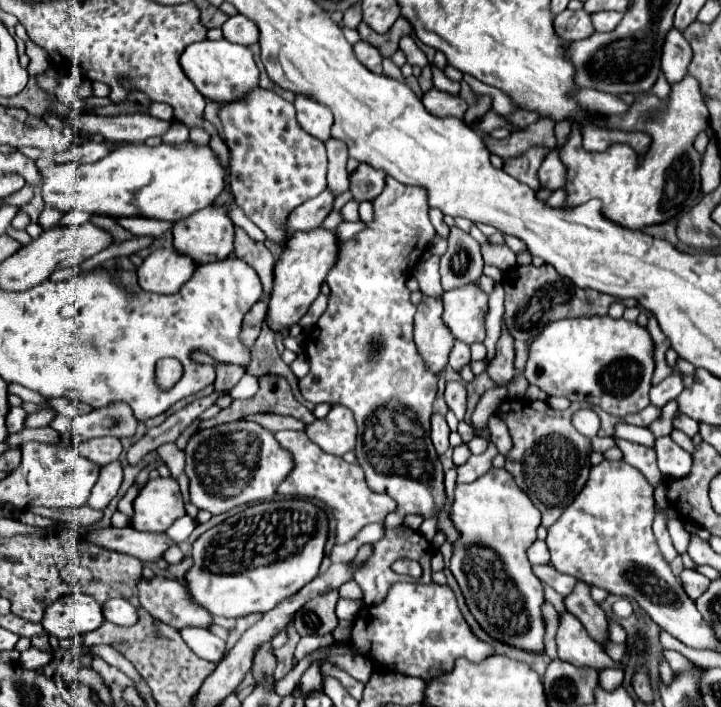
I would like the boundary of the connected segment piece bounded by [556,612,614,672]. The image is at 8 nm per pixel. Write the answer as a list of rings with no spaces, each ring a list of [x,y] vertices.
[[[568,612],[560,616],[556,644],[558,658],[572,662],[574,666],[594,668],[596,672],[602,672],[604,668],[614,668],[614,660],[602,650],[602,646],[598,646],[598,642],[594,642],[586,634],[582,622],[578,622],[578,618]]]

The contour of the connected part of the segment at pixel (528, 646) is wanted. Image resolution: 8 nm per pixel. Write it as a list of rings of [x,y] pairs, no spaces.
[[[488,470],[484,476],[470,484],[456,484],[456,496],[452,506],[452,522],[454,528],[460,532],[458,542],[452,546],[450,570],[458,580],[458,586],[464,594],[466,606],[494,640],[514,646],[524,652],[544,654],[544,632],[546,624],[542,618],[542,604],[544,604],[544,586],[534,576],[530,562],[526,558],[526,550],[536,540],[536,528],[540,526],[540,512],[532,504],[532,500],[516,486],[514,478],[504,470]]]

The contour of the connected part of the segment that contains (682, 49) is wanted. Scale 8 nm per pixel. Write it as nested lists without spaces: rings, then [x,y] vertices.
[[[672,28],[666,36],[664,48],[662,48],[662,72],[668,80],[668,84],[680,82],[688,74],[692,50],[682,32]]]

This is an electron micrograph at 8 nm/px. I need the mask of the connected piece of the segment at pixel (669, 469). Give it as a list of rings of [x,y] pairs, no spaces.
[[[670,436],[656,438],[656,456],[658,456],[658,468],[666,480],[684,478],[692,468],[690,452],[682,450],[676,442],[672,442]]]

